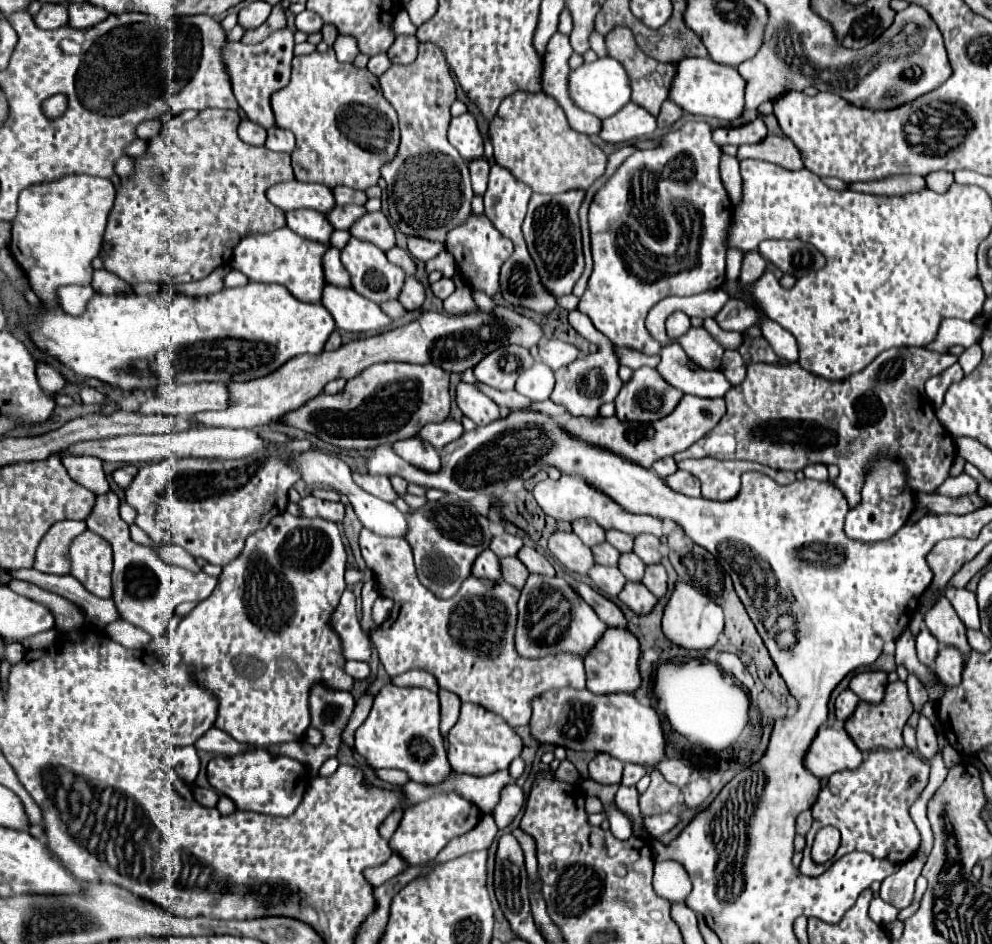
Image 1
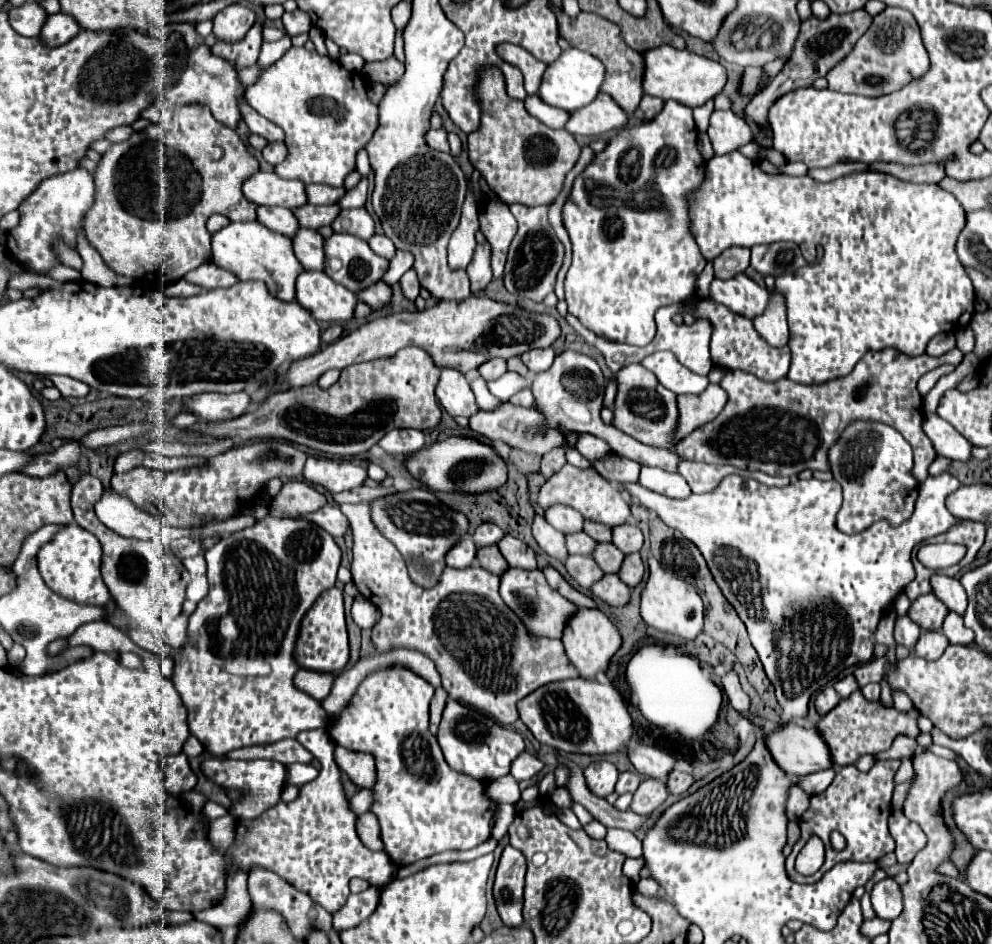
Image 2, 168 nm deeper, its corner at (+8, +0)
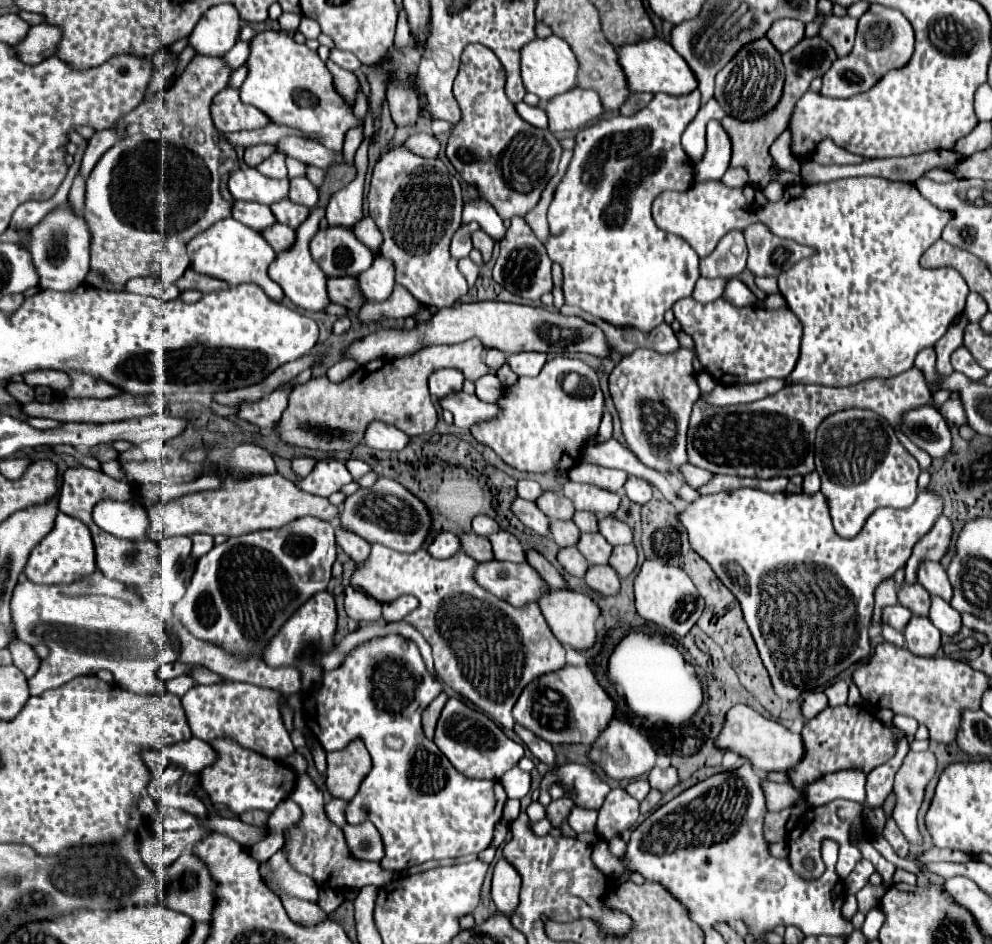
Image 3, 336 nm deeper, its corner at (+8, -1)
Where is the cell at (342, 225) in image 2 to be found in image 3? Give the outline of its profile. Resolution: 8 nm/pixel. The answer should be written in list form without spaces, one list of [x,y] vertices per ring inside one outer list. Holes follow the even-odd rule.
[[[370,137],[363,140],[358,148],[358,155],[355,155],[354,166],[357,174],[342,191],[334,193],[330,203],[326,205],[326,219],[332,227],[346,227],[352,229],[362,217],[362,187],[364,187],[365,175],[368,167],[368,147]]]

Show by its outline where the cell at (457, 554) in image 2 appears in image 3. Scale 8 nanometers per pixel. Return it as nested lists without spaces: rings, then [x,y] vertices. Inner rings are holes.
[[[442,533],[436,537],[436,541],[428,547],[430,555],[434,555],[436,559],[450,559],[452,555],[456,555],[460,551],[460,539],[454,533]]]

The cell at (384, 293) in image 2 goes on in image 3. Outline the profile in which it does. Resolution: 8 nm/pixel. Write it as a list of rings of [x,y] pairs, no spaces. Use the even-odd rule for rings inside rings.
[[[338,277],[338,279],[328,279],[328,291],[330,291],[330,301],[348,307],[350,311],[360,311],[362,305],[366,305],[366,299],[362,291],[358,289],[358,281],[350,277]]]

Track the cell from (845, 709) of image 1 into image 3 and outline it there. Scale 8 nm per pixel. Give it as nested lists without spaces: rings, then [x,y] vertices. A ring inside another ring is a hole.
[[[812,691],[804,697],[802,701],[802,713],[806,719],[816,717],[820,711],[824,711],[828,707],[828,697],[824,695],[824,691]]]

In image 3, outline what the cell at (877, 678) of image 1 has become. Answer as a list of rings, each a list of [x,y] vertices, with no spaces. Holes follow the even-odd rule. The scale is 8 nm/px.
[[[836,681],[830,687],[826,687],[824,693],[828,695],[830,705],[834,705],[834,707],[836,705],[844,705],[846,699],[848,699],[848,683],[846,681]]]

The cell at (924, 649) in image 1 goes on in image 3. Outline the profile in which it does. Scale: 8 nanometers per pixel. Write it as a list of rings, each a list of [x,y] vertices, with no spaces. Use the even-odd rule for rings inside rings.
[[[894,605],[894,607],[886,607],[884,613],[882,613],[882,621],[890,627],[894,627],[896,631],[904,631],[906,629],[906,623],[910,623],[912,619],[912,613],[902,607],[902,605]]]

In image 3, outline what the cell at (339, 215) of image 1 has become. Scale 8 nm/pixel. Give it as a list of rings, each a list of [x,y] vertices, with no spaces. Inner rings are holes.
[[[282,199],[280,203],[270,205],[270,209],[274,211],[274,215],[276,215],[276,219],[278,219],[280,223],[290,225],[292,229],[300,227],[300,225],[306,221],[306,217],[310,215],[310,209],[308,209],[308,207],[298,205],[298,203],[292,203],[290,199]]]

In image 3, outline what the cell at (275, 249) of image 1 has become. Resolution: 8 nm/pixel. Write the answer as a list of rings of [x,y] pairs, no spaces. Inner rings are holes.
[[[222,219],[222,221],[214,223],[210,229],[206,229],[204,233],[196,235],[188,243],[188,255],[190,255],[190,261],[192,261],[192,269],[198,271],[198,273],[212,275],[212,277],[222,279],[230,285],[256,283],[264,289],[264,293],[272,301],[284,299],[282,287],[278,283],[274,283],[268,275],[270,263],[276,261],[274,249],[270,247],[270,243],[264,239],[264,235],[260,231],[254,231],[254,229],[238,223],[236,219]]]

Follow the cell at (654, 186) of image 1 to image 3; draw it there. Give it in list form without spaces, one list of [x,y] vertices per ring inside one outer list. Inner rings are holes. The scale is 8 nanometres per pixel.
[[[700,91],[690,95],[654,95],[648,107],[632,117],[610,117],[582,129],[576,135],[574,157],[560,181],[548,209],[550,239],[546,243],[552,261],[564,269],[566,305],[584,309],[586,313],[618,327],[634,327],[648,335],[664,321],[666,309],[678,299],[690,297],[700,277],[700,257],[676,235],[656,227],[652,219],[652,201],[668,189],[686,189],[694,185],[694,163],[684,153],[680,137],[700,109]]]

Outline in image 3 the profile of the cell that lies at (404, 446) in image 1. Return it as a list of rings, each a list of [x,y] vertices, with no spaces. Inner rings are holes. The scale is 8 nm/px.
[[[372,423],[364,439],[368,447],[380,449],[380,451],[402,451],[408,445],[408,441],[410,441],[410,435],[386,423]]]

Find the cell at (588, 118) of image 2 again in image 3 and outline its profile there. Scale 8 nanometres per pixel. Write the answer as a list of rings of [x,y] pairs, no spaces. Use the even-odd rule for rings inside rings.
[[[574,87],[570,95],[560,95],[546,105],[546,113],[550,115],[550,131],[580,131],[590,121],[602,117],[604,107],[600,95],[596,91]]]

